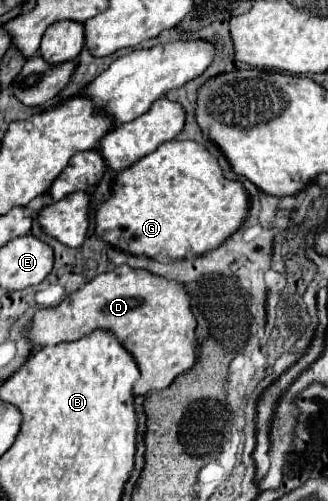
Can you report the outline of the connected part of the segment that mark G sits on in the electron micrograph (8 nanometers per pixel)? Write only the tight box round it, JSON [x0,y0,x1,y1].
[95,141,249,259]

